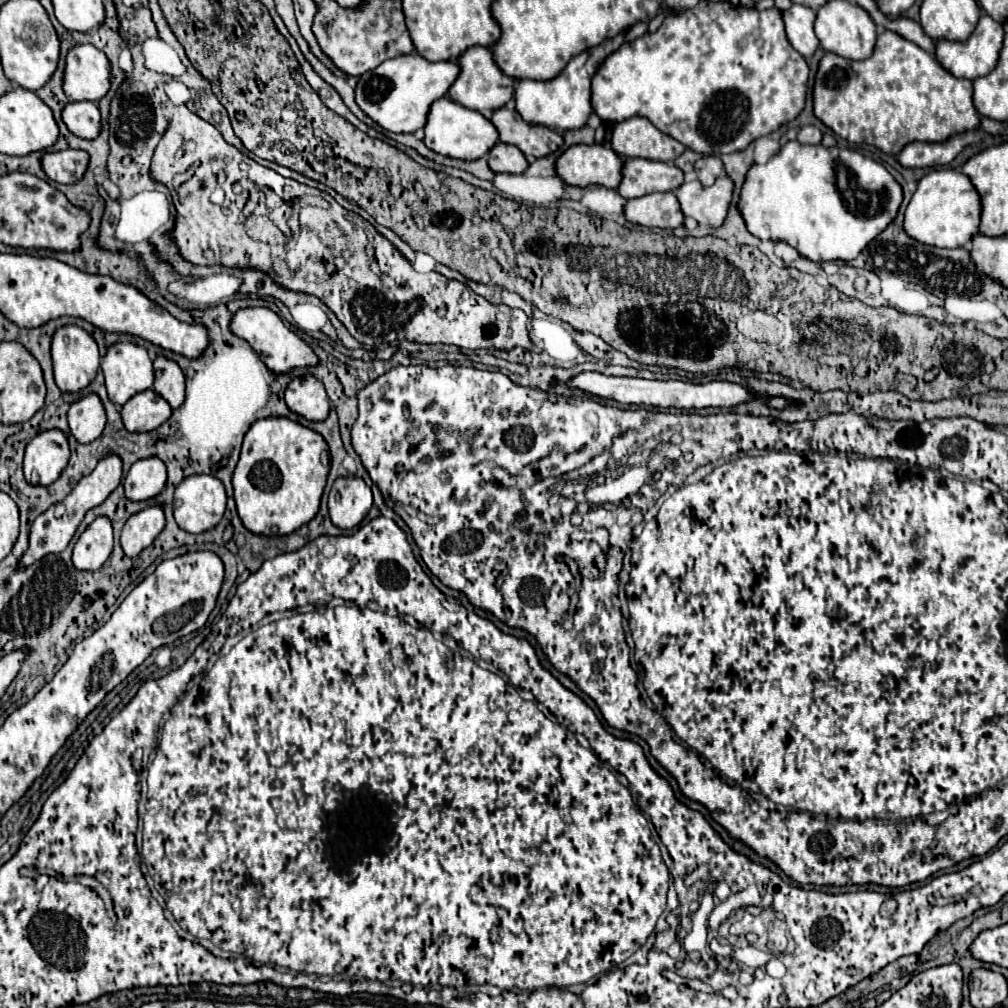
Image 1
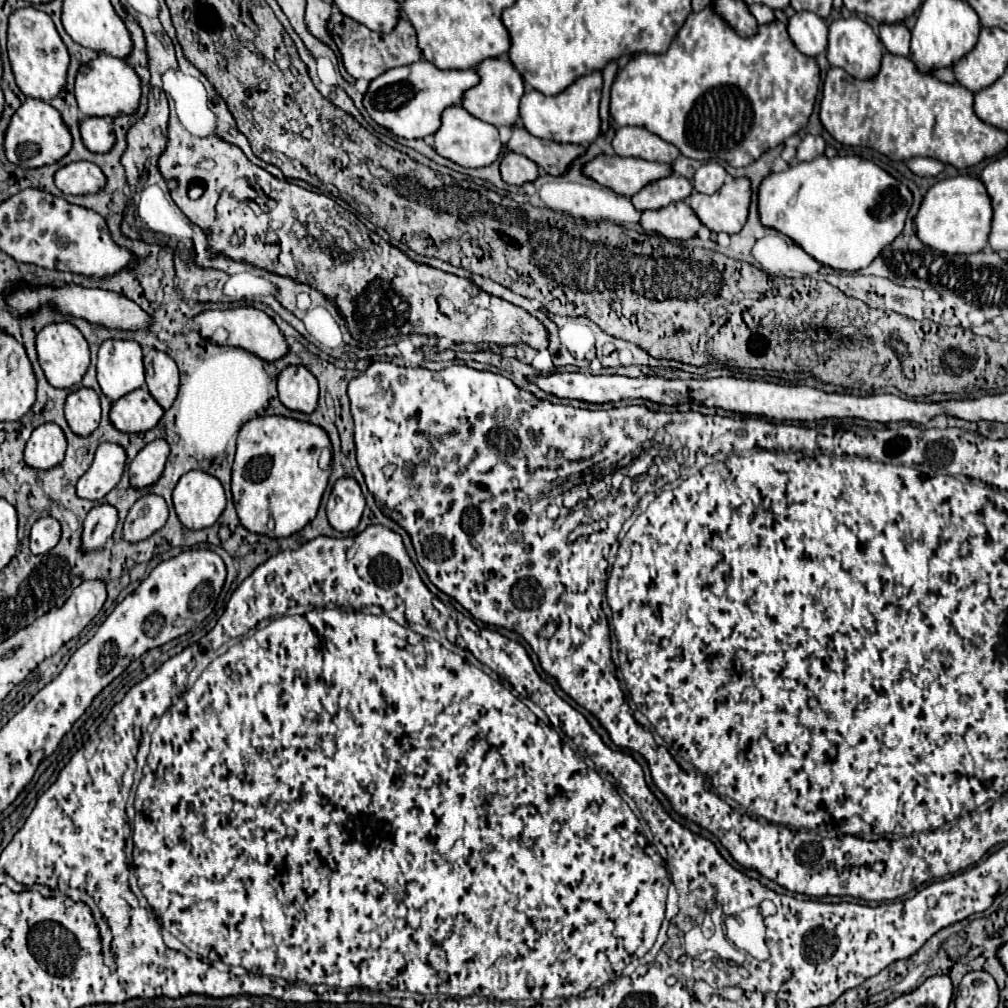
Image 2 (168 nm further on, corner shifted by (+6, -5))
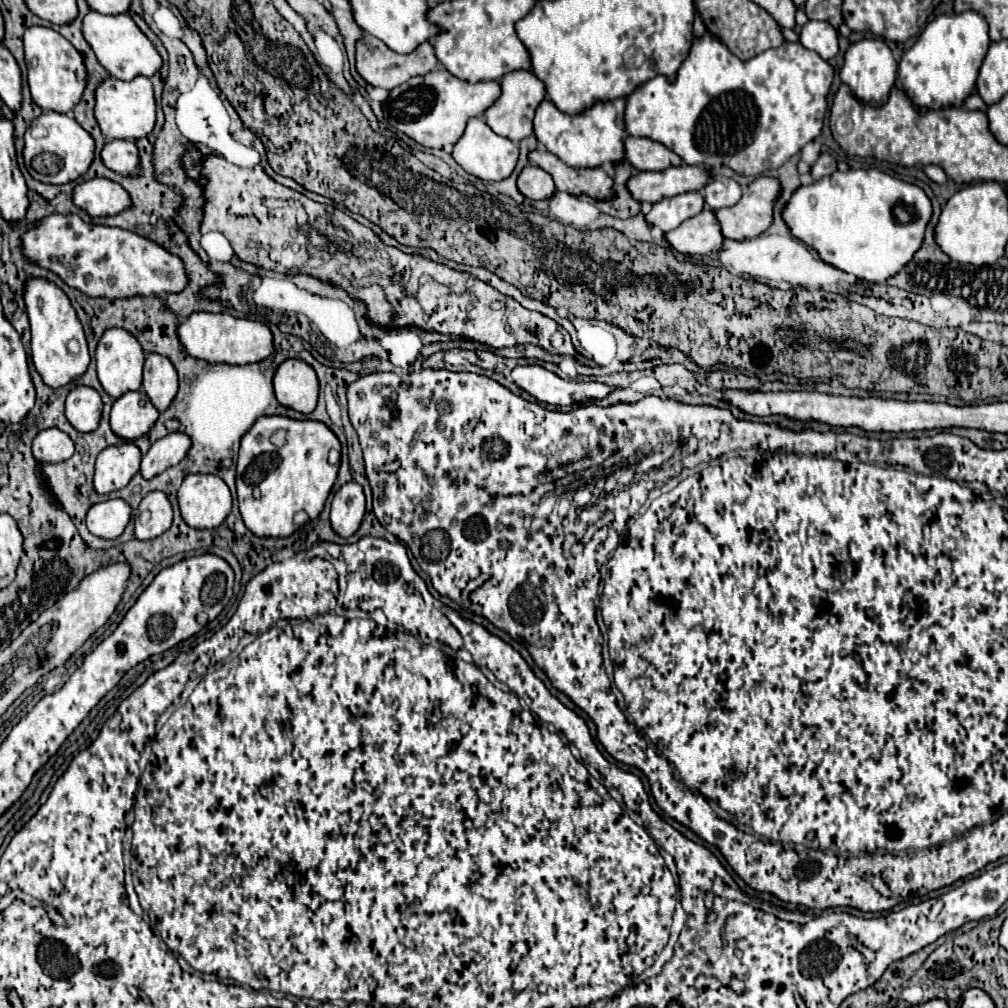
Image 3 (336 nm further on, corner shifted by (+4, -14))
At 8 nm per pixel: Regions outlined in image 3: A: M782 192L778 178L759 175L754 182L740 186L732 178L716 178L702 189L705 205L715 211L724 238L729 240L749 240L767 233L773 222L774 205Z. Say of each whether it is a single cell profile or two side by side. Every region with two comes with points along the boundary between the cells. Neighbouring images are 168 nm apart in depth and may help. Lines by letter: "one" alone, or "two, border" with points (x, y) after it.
A: two, border (743, 187), (741, 198), (736, 203), (715, 211)

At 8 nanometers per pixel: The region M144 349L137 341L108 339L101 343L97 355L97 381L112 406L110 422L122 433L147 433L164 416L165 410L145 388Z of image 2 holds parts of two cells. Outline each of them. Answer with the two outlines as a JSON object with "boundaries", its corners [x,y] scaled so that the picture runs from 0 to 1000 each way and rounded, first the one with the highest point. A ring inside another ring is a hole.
{"boundaries":[[[[107,336],[100,340],[96,352],[96,378],[99,386],[110,400],[117,398],[130,388],[144,385],[143,346],[136,338]]],[[[146,385],[135,386],[113,399],[109,406],[109,419],[121,430],[146,430],[163,413],[159,404]]]]}

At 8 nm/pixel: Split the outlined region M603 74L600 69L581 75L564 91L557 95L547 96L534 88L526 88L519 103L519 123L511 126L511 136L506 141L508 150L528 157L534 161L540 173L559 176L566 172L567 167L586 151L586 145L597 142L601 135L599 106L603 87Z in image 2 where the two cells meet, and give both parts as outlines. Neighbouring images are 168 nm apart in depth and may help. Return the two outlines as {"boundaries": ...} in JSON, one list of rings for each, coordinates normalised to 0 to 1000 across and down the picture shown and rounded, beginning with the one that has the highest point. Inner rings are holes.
{"boundaries":[[[[595,68],[576,74],[560,90],[543,95],[530,87],[522,87],[515,102],[515,122],[522,130],[535,138],[554,142],[582,144],[592,141],[596,134],[594,105],[598,86]]],[[[516,122],[507,125],[507,135],[502,140],[504,149],[530,160],[536,172],[555,175],[581,150],[581,144],[554,142],[526,134]]]]}

